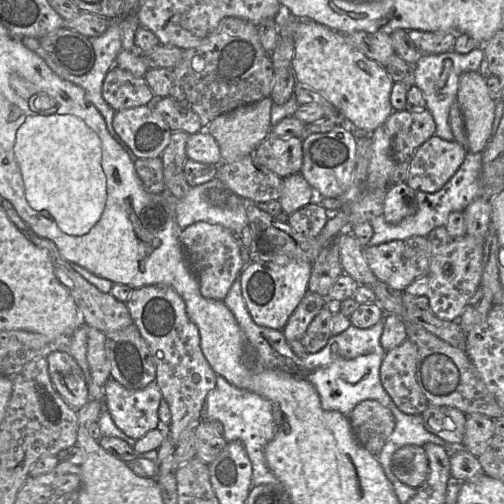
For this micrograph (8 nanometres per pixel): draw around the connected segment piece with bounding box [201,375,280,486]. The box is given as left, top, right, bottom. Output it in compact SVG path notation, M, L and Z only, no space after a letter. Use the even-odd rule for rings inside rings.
M217 375L216 386L212 389L204 403L202 420L219 421L224 426L224 436L227 442L240 441L252 464L252 486L261 484L278 484L278 479L269 469L264 450L275 434L275 419L272 403L264 397L239 389L231 385L222 376Z

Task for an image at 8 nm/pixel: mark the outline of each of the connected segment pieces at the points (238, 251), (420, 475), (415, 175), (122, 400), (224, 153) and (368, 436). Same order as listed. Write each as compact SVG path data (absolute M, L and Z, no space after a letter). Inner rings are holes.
M200 221L182 229L179 240L187 264L199 282L201 294L208 299L223 301L245 267L242 245L235 233L222 225Z
M409 444L398 449L392 458L392 472L407 486L421 486L429 473L429 461L424 447Z
M433 135L417 148L410 162L406 184L414 191L433 193L453 176L463 163L468 150L455 140L446 141Z
M110 378L103 386L105 407L110 413L116 426L127 436L138 440L149 431L160 428L159 406L163 394L157 384L153 381L143 389L127 389L116 380Z
M266 97L258 102L240 106L228 113L216 117L206 130L214 137L219 145L222 162L234 162L240 158L250 155L256 147L265 140L271 131L271 108L273 105L271 97Z
M364 400L352 410L349 421L357 441L378 457L395 428L393 413L376 400Z

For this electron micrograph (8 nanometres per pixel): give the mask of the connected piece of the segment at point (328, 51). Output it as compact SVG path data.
M301 20L297 27L295 51L291 62L297 83L310 87L319 93L342 114L348 127L372 133L383 126L388 116L394 111L390 103L390 94L394 81L385 68L378 62L367 58L361 51L347 42L344 34L335 32L313 20Z

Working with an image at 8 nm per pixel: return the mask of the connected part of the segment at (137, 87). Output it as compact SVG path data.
M113 66L105 76L102 96L115 111L153 104L156 99L143 77L135 77L129 71L117 66Z

